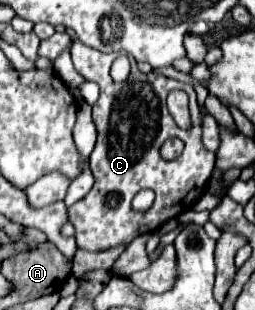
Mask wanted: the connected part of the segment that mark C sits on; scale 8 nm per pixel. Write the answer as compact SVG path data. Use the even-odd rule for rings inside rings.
M75 41L71 47L71 57L73 57L73 65L75 69L87 79L87 81L95 81L101 87L101 97L99 101L93 105L93 123L97 127L97 145L91 153L91 171L95 175L95 185L93 189L87 193L87 197L83 197L83 201L77 201L71 209L69 209L69 219L75 225L77 231L77 247L85 249L85 251L107 251L113 247L129 247L129 243L145 233L153 233L157 231L161 225L167 223L167 219L179 217L185 211L193 209L195 201L203 195L207 181L211 179L211 173L215 169L215 153L203 149L201 141L199 141L199 121L201 121L201 113L199 113L199 105L197 105L197 95L193 91L191 85L187 83L179 83L173 81L161 73L141 73L137 69L137 61L129 55L130 75L125 83L115 83L109 75L109 67L113 63L113 59L117 57L117 53L101 53L97 49L91 49L87 45L83 45L81 41ZM173 89L185 89L189 99L191 99L191 127L189 129L181 129L177 127L177 123L173 121L173 117L167 111L167 93ZM171 137L181 137L181 141L185 143L183 153L173 159L173 161L165 161L161 157L161 145L171 139ZM141 189L153 189L157 195L157 203L153 203L153 207L145 213L135 213L131 211L131 199L137 195L137 191Z

